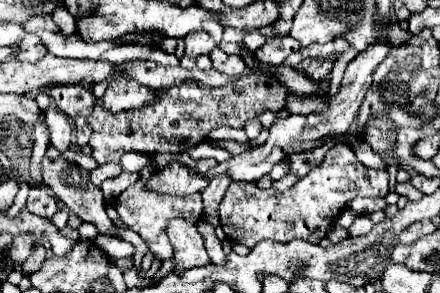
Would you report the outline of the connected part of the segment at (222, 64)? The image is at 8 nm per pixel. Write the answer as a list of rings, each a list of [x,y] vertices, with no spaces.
[[[214,48],[210,52],[210,58],[212,58],[212,64],[218,72],[222,74],[228,74],[228,76],[236,76],[236,74],[244,74],[248,72],[248,68],[244,66],[244,60],[240,56],[230,56],[226,52],[222,52],[220,48]]]

